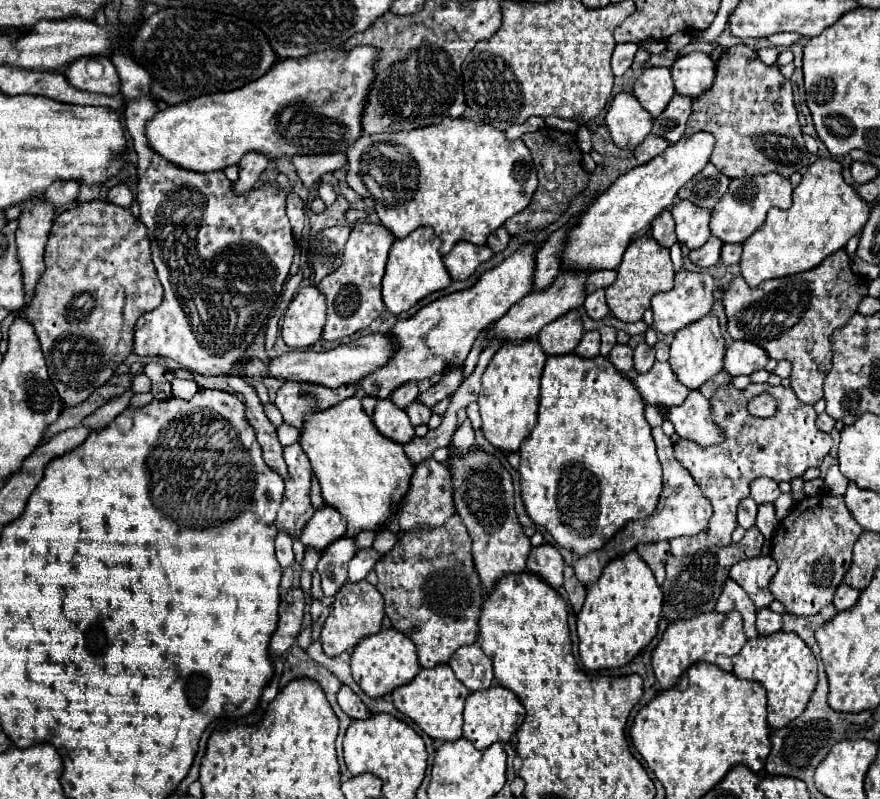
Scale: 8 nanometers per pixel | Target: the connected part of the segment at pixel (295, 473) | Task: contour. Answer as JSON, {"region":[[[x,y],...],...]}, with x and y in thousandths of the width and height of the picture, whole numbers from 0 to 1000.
{"region":[[[340,553],[326,558],[322,566],[328,586],[328,598],[324,601],[324,626],[315,643],[315,658],[331,671],[340,671],[347,651],[351,651],[351,643],[356,643],[356,633],[351,628],[356,591],[351,573],[347,571]]]}

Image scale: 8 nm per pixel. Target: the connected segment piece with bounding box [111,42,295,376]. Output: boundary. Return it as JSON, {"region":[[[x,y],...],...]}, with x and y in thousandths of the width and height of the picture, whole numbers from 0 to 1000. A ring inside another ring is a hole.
{"region":[[[142,53],[128,68],[126,78],[138,95],[138,118],[142,120],[140,140],[158,198],[153,250],[160,258],[163,280],[167,283],[167,295],[172,300],[174,330],[188,360],[185,380],[172,390],[165,390],[156,401],[151,441],[158,446],[190,446],[206,461],[228,471],[260,471],[263,463],[274,453],[281,436],[290,428],[294,413],[301,413],[335,323],[335,298],[324,268],[326,243],[319,235],[299,230],[278,240],[278,245],[265,245],[265,240],[258,240],[263,228],[251,213],[235,218],[217,215],[201,210],[181,195],[169,183],[165,165],[165,155],[181,140],[178,123],[172,115],[172,95],[165,90],[165,85],[151,80]]]}

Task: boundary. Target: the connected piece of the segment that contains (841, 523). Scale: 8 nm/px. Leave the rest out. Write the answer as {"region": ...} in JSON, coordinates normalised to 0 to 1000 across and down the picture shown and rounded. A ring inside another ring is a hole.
{"region":[[[924,618],[906,628],[897,646],[885,653],[876,676],[876,696],[885,708],[874,728],[881,751],[903,771],[931,768],[935,758],[947,753],[947,743],[967,708],[969,681],[978,666],[981,661],[960,636],[958,621]]]}

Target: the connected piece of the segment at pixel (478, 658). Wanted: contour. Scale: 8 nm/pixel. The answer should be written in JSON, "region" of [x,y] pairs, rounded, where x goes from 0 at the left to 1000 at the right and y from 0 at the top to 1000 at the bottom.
{"region":[[[533,806],[524,809],[510,826],[510,834],[515,836],[517,846],[535,864],[551,864],[560,856],[560,836],[556,821],[549,819],[547,809]]]}

